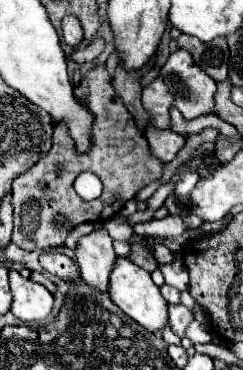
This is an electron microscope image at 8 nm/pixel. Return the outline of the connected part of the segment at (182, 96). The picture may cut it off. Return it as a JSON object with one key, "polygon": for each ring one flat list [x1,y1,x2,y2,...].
{"polygon":[[177,49,175,53,171,53,167,63,161,67,161,77,165,77,165,83,171,91,177,83,179,89,175,93,173,107,179,109,185,119,215,113,213,97,217,91,217,83,193,63,189,51]]}

